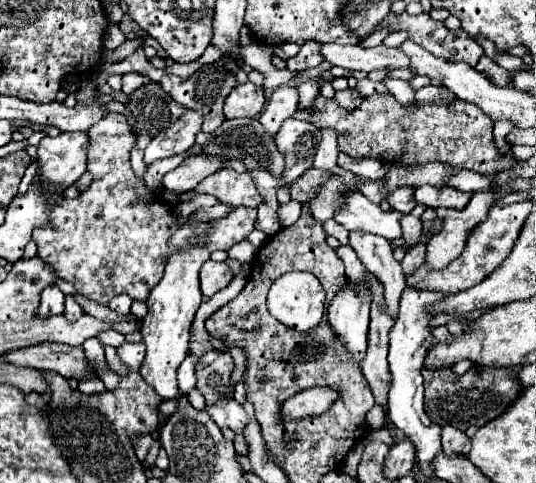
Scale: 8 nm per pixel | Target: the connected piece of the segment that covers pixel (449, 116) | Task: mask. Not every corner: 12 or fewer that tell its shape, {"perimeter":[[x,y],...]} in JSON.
{"perimeter":[[318,97],[310,123],[348,157],[444,161],[496,175],[516,157],[474,103],[400,105],[348,111]]}

